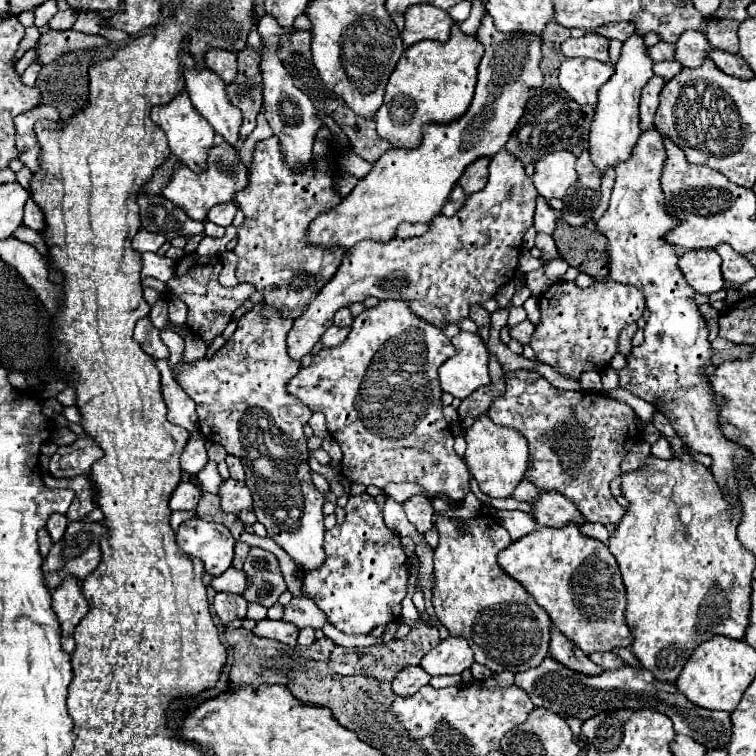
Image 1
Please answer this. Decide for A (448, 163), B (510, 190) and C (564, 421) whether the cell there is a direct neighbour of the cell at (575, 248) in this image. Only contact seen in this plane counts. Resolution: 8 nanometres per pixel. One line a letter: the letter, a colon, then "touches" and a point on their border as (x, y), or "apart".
A: apart
B: apart
C: apart

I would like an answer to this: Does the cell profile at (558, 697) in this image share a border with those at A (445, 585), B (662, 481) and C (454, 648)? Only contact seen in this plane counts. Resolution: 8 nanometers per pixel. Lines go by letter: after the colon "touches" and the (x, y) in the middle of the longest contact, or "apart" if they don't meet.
A: touches (533, 667)
B: touches (656, 678)
C: apart

